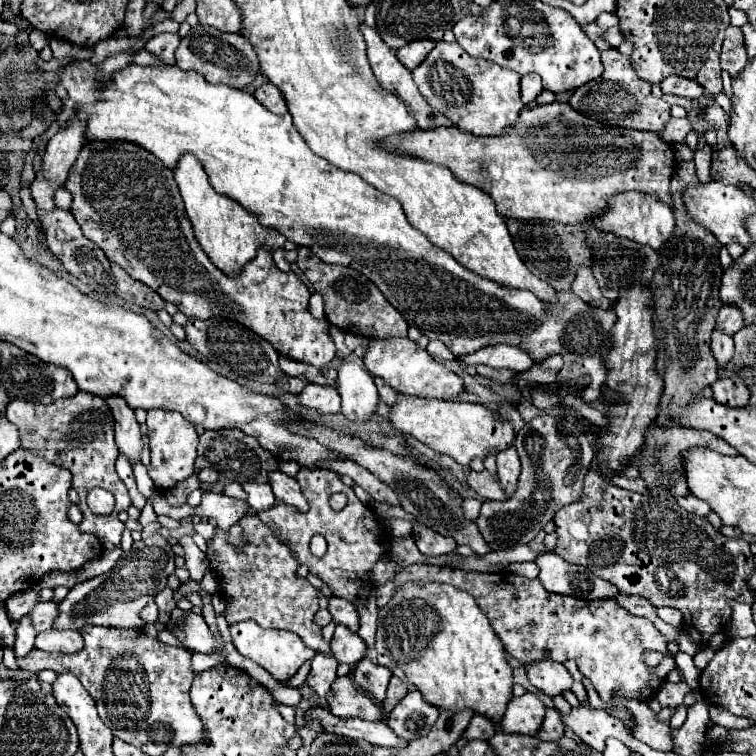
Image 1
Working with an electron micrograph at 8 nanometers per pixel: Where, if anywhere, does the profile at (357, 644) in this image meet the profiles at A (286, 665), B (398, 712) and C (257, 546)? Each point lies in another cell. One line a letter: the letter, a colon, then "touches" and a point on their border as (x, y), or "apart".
A: apart
B: apart
C: touches (330, 647)

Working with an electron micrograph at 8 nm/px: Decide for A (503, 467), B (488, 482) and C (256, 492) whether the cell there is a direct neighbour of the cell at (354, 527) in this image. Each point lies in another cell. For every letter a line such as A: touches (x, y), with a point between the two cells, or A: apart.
A: apart
B: apart
C: touches (268, 508)

